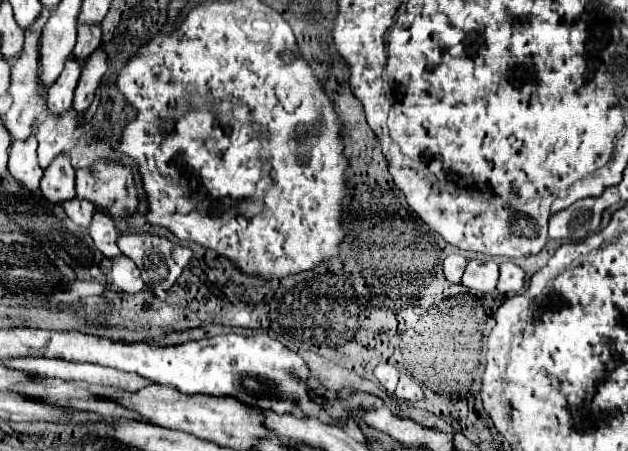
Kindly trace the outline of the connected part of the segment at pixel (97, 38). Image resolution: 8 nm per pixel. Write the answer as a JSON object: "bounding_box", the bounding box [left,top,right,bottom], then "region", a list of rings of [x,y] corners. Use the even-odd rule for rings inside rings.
{"bounding_box":[73,26,101,66],"region":[[[81,26],[77,28],[77,44],[73,48],[73,58],[79,62],[79,66],[85,66],[85,60],[99,48],[101,44],[101,28],[89,28]]]}

